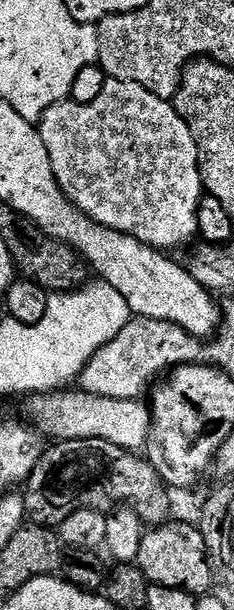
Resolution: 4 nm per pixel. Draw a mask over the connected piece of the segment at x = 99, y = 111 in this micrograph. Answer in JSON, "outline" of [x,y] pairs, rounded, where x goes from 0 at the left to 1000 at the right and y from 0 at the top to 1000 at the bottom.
{"outline":[[[453,130],[440,148],[423,154],[423,161],[406,161],[406,167],[329,170],[299,161],[205,177],[167,198],[167,215],[184,239],[218,262],[218,279],[244,293],[261,315],[278,320],[278,326],[312,339],[333,341],[359,354],[380,354],[406,366],[436,367],[449,374],[521,380],[628,402],[628,405],[675,410],[756,407],[769,400],[791,400],[808,392],[829,392],[842,387],[842,344],[868,320],[859,275],[842,270],[842,241],[833,239],[833,226],[816,226],[816,213],[799,207],[799,200],[756,185],[726,166],[679,162],[662,154],[611,148],[611,141],[594,141],[577,134]]]}

